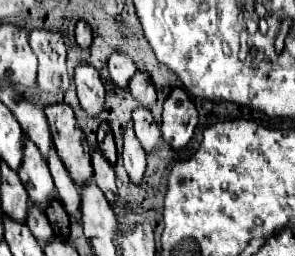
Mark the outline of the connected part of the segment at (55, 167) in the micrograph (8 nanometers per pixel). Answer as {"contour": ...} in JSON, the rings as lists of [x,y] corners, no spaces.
{"contour":[[[52,149],[50,151],[50,157],[48,157],[48,167],[50,167],[50,173],[52,173],[52,179],[54,179],[54,185],[58,187],[58,199],[62,201],[66,213],[74,219],[80,221],[80,189],[74,185],[74,181],[70,179],[66,167],[62,165],[62,161],[58,159],[56,151]]]}

